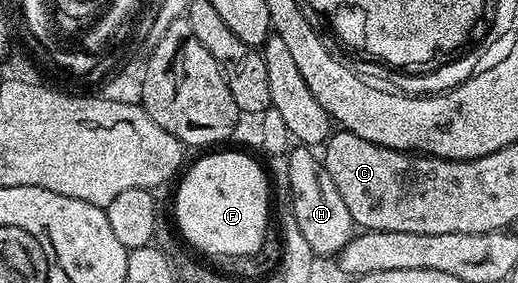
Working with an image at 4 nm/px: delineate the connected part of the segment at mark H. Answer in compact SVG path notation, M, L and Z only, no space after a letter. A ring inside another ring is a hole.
M295 145L287 155L285 177L290 188L289 211L296 218L298 227L307 243L310 244L315 257L335 257L354 235L351 212L345 207L339 189L332 181L332 176L328 175L321 159L311 147Z

